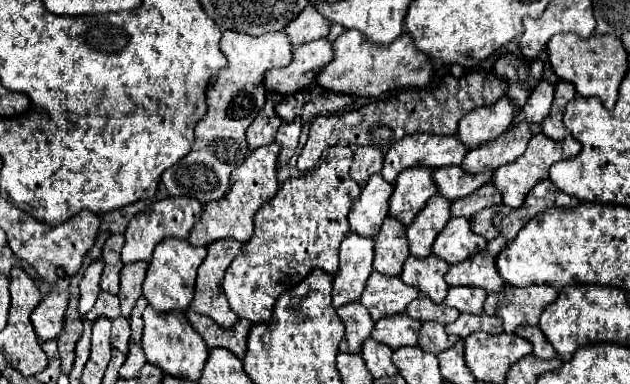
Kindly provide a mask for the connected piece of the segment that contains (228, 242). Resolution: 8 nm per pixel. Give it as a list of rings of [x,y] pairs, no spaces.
[[[220,239],[206,249],[208,255],[198,269],[196,293],[190,303],[190,309],[200,315],[212,317],[222,329],[230,329],[238,321],[238,315],[230,309],[222,293],[222,279],[228,265],[238,257],[242,243],[234,239]]]

